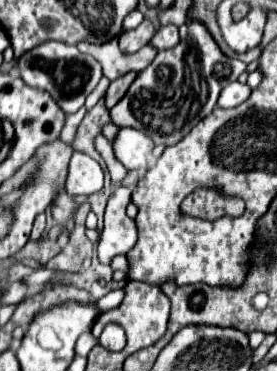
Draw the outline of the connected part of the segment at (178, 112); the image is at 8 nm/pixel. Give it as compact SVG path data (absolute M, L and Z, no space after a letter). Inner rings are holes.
M192 23L188 27L188 37L180 41L176 47L160 51L156 59L138 73L128 93L110 109L110 117L114 125L134 127L144 131L154 139L156 145L174 145L178 143L200 119L210 115L216 107L220 91L238 79L242 71L246 71L246 63L240 59L226 57L212 35L200 23ZM192 49L192 71L186 63L186 57Z

